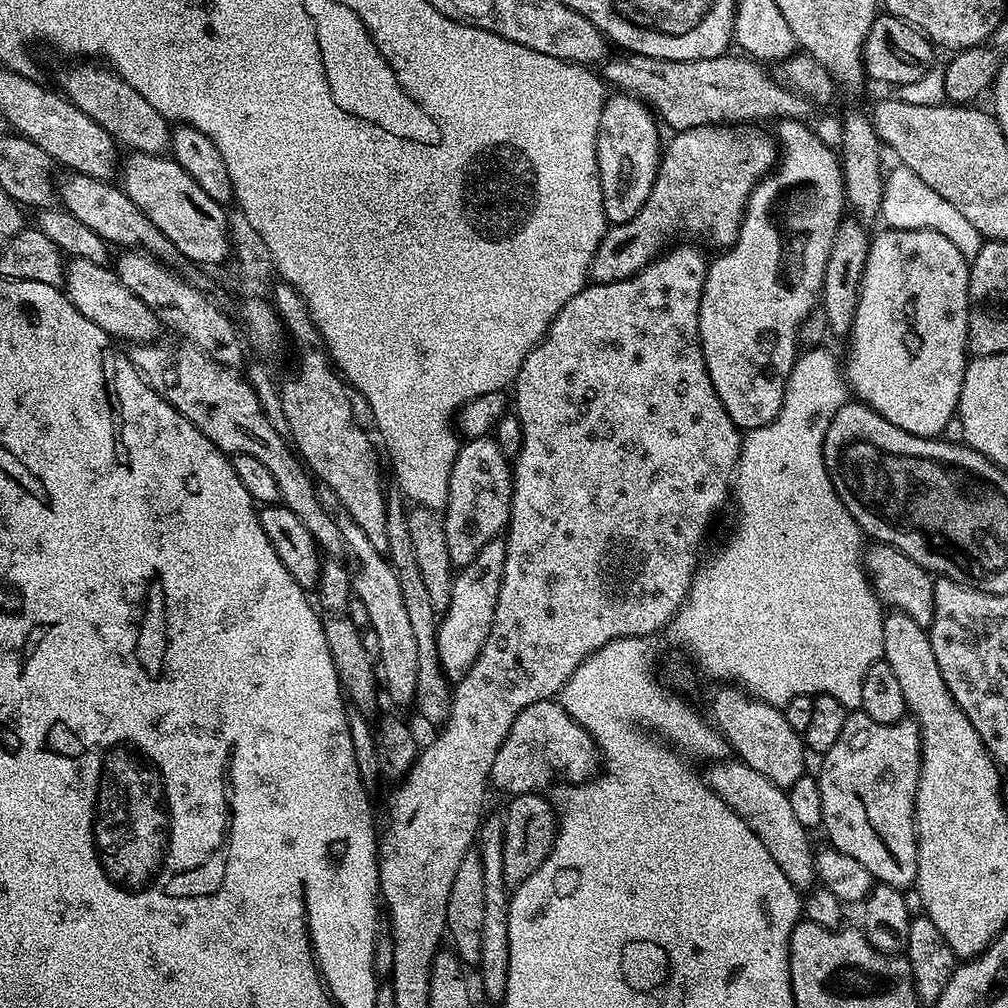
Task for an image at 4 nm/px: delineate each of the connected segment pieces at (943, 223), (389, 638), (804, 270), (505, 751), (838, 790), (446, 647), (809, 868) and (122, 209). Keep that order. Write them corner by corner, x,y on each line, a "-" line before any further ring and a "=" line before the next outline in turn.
896,166
892,173
890,171
887,173
879,219
885,220
888,223
885,225
889,229
918,230
925,228
934,230
938,234
942,234
942,238
954,242
954,246
958,246
958,254
962,254
964,259
969,262
976,257
978,250
982,250
985,242
985,237
981,236
978,230
974,230
974,226
970,226
969,220
953,204
946,202
946,198
942,198
942,194
930,190
930,186
926,186
926,182
922,182
922,178
918,178
918,174
914,174
914,170
903,166
=
347,514
336,520
338,530
344,539
345,549
356,559
356,572
351,573
352,590
359,607
370,614
370,627
378,634
381,654
378,659
378,672
382,677
382,688
396,704
411,705
416,699
418,686
418,642
414,639
414,629
406,615
402,603
402,586
398,586
398,574
392,568
387,555
376,548
370,538
=
781,120
775,125
775,128
774,136
778,141
778,163
774,171
765,176
750,194
748,206
744,209
744,221
740,223
740,233
736,241
729,248
723,249
716,261
713,259
709,263
708,272
704,275
702,298
698,306
700,345
706,362
706,370
710,374
710,382
714,382
714,390
718,394
722,406
726,406
726,414
730,414
732,421
741,430
766,426
770,421
775,420
778,410
782,406
784,391
790,384
788,375
798,359
796,348
798,349
800,327
804,325
804,319
817,307
820,288
824,284
826,262
830,258
830,250
834,246
834,238
840,221
845,219
846,216
846,197
844,195
839,155
829,145
822,143
816,136
815,131
805,121
=
555,699
539,700
530,706
526,706
514,718
514,726
510,726
510,734
502,742
498,754
494,758
490,784
493,789
501,788
502,791
508,792
509,797
521,796
527,792
536,792
543,784
551,785
555,776
561,776
559,779
565,784
581,784
586,780
592,779
597,775
601,767
602,757
592,741
592,736
578,722
566,714
566,710
=
859,710
849,711
846,718
846,726
842,726
842,734
838,734
838,742
830,746
828,752
823,753
818,771
820,789
822,790
822,832
828,835
827,843
837,848
842,854
850,854
850,858
858,858
866,870
870,870
873,881
881,884
889,884
895,888
904,890
915,885
918,874
918,862
916,861
916,791
918,790
918,778
920,777
920,728
915,720
905,718
898,724
879,724
874,722
866,713
=
497,538
486,542
486,546
474,554
474,562
463,565
455,573
448,609
438,620
438,658
449,681
461,680
470,666
474,666
482,646
486,646
486,638
494,622
494,610
498,606
498,590
502,590
505,566
504,540
=
721,759
711,765
712,769
706,772
708,787
748,823
762,846
770,850
770,858
778,862
782,874
786,874
786,878
797,890
811,889
817,883
816,857
808,841
809,833
798,822
798,818
794,818
794,809
790,806
787,791
774,786
766,774
758,774
758,770
746,766
740,759
728,759
=
68,174
61,184
59,181
58,200
70,214
74,214
74,218
78,218
78,222
90,226
90,230
107,240
109,245
121,244
124,250
147,252
161,264
169,266
181,263
182,257
174,242
170,242
170,238
166,238
166,234
162,234
162,230
150,222
147,214
126,195
123,187
116,185
115,188
114,185
107,180
95,180
93,176

